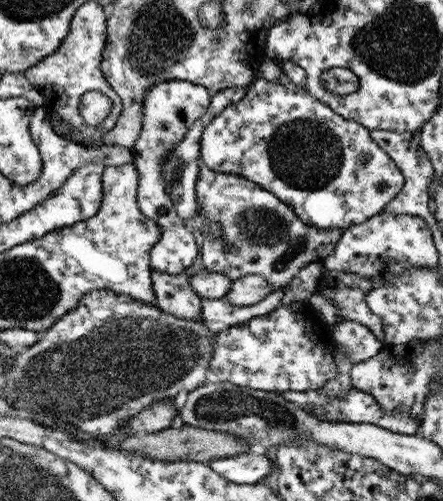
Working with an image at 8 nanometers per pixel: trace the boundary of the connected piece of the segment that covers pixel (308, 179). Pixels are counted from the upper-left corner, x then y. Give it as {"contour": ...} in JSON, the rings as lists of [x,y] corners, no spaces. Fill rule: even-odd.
{"contour":[[[256,78],[245,95],[224,107],[203,128],[199,161],[212,172],[244,177],[274,193],[290,206],[305,224],[317,229],[357,225],[377,215],[397,195],[404,179],[391,158],[371,140],[370,130],[359,122],[343,119],[316,100],[305,87],[283,82],[271,83]]]}

